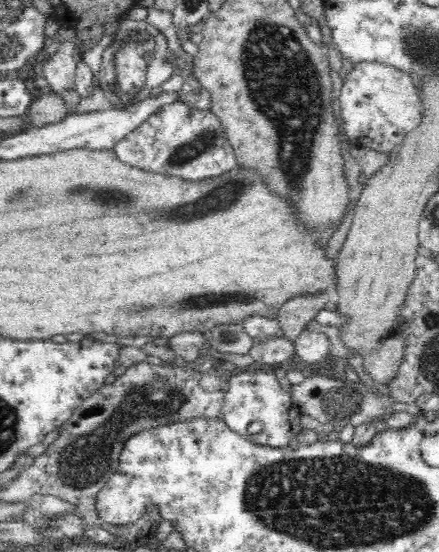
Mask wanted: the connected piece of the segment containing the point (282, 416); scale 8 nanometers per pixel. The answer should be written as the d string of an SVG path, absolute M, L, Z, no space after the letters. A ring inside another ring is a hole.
M257 367L253 371L237 372L229 378L229 387L221 415L230 429L257 445L282 448L296 440L303 429L301 417L294 401L283 396L279 382L272 371L262 371Z

